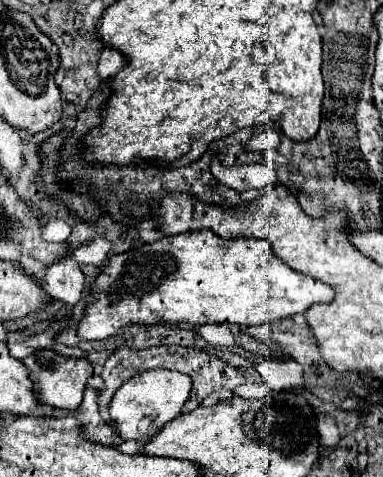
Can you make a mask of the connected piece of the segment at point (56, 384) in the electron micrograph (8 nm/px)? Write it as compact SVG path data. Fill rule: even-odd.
M40 349L30 357L26 357L24 365L30 371L30 379L36 385L38 397L42 399L40 403L50 405L54 409L68 409L68 411L74 411L82 403L82 393L88 381L88 365L90 365L84 357L80 359L64 357L64 355L56 355L50 349Z

